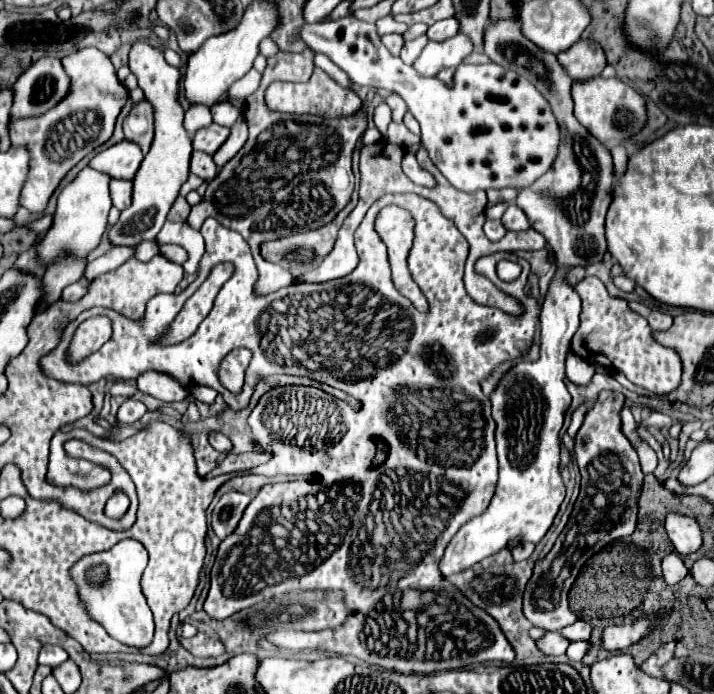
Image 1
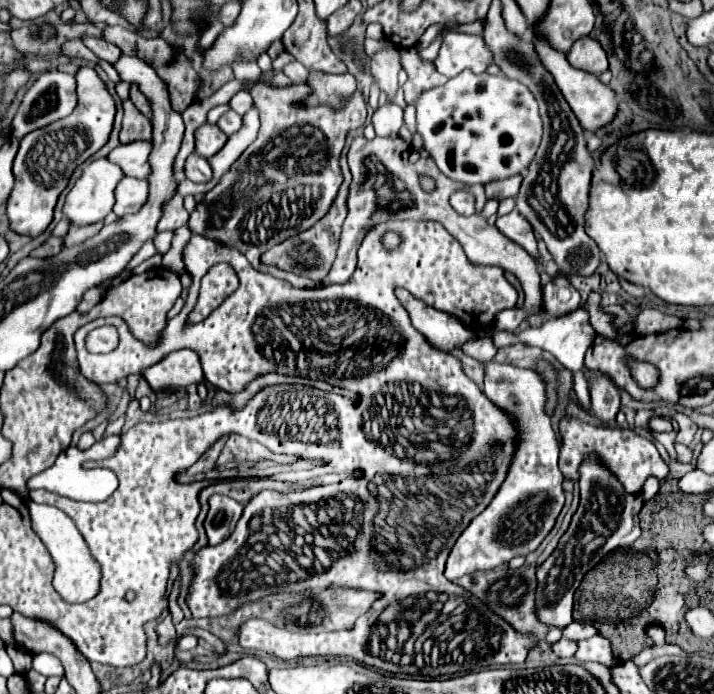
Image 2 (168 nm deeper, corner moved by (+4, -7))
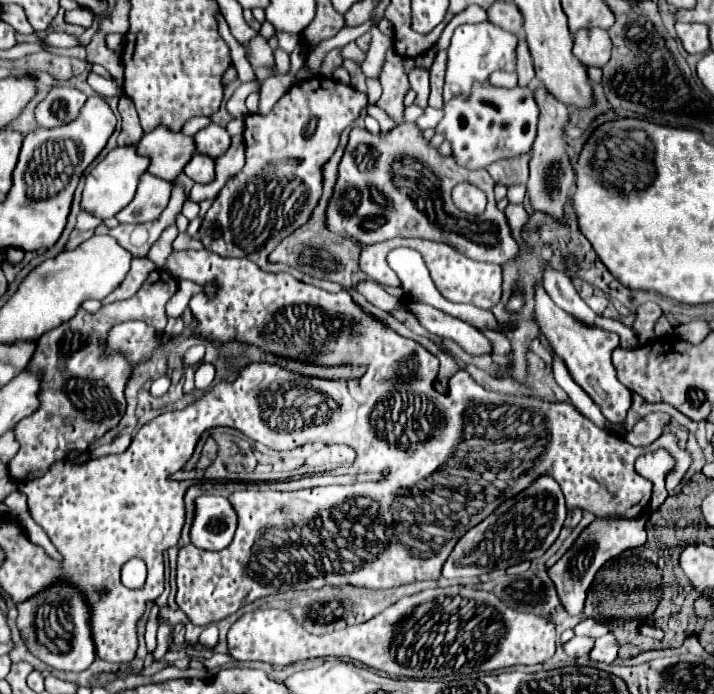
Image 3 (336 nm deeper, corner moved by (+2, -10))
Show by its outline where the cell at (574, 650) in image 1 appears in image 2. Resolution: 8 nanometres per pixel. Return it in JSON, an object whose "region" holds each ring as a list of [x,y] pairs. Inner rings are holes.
{"region":[[[598,634],[588,638],[588,640],[578,642],[578,650],[576,650],[574,658],[578,662],[598,662],[598,664],[604,664],[604,666],[616,664],[616,660],[612,658],[610,642],[602,636],[598,636]]]}

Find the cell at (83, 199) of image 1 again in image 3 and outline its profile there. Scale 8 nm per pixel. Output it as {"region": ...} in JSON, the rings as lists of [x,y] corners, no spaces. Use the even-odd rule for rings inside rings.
{"region":[[[136,145],[112,149],[86,177],[86,185],[82,191],[82,209],[90,211],[92,215],[96,215],[100,219],[114,217],[120,209],[124,209],[134,199],[140,177],[146,173],[148,165],[150,165],[150,159],[140,155],[136,151]]]}

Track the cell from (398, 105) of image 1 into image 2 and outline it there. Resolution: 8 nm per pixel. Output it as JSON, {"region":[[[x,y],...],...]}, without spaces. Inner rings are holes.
{"region":[[[388,48],[384,52],[378,52],[370,58],[370,72],[376,78],[380,90],[388,96],[392,102],[398,92],[398,72],[400,72],[400,58],[396,48]]]}

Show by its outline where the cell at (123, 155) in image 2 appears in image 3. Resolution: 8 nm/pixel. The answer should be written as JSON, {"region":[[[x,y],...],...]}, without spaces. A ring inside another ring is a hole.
{"region":[[[158,125],[140,139],[138,149],[142,155],[150,155],[150,171],[154,171],[154,175],[174,181],[192,159],[196,145],[194,139],[182,131],[170,131],[168,127]]]}

